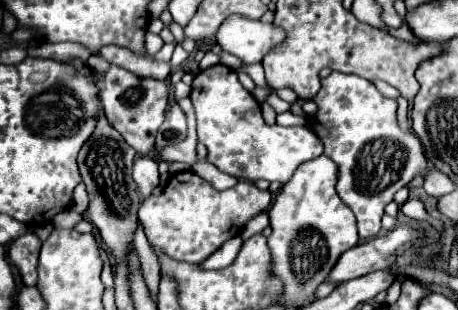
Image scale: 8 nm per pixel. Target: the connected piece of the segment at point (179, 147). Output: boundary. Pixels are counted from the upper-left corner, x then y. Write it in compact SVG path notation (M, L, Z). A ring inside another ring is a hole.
M185 97L178 102L186 114L188 135L182 144L168 144L166 148L158 150L158 156L166 162L186 162L194 164L196 162L196 145L198 143L196 131L196 116L189 97Z

